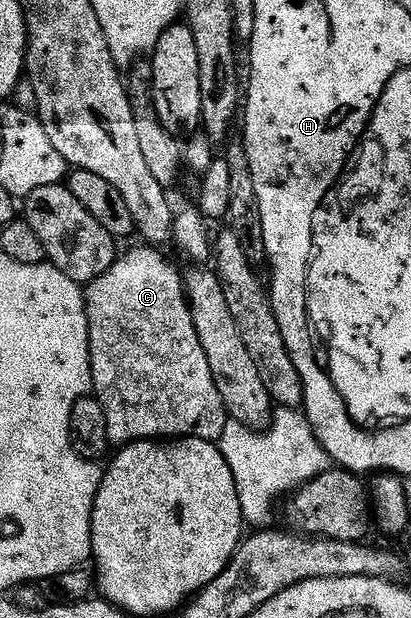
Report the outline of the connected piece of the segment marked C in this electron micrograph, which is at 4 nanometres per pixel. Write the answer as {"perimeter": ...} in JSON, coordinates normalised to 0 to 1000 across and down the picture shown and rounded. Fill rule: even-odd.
{"perimeter":[[[343,396],[307,414],[280,417],[277,427],[243,448],[226,451],[207,466],[209,505],[214,506],[214,545],[219,547],[219,595],[224,597],[224,633],[238,654],[253,662],[253,675],[263,675],[263,707],[270,718],[304,720],[338,717],[345,710],[411,714],[416,710],[538,710],[555,673],[550,657],[535,642],[535,629],[526,629],[526,617],[516,610],[516,597],[506,591],[506,578],[496,578],[496,565],[487,560],[487,545],[477,545],[477,526],[467,526],[462,495],[453,492],[453,466],[448,445],[431,439],[375,396]]]}

